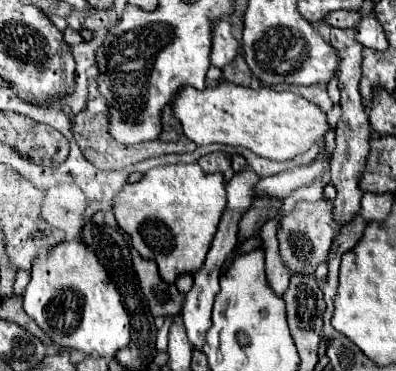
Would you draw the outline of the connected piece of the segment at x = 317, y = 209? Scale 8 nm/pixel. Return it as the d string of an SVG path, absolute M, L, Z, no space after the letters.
M324 198L318 202L298 202L292 212L282 216L278 224L278 242L280 242L280 258L284 266L298 276L312 276L316 266L326 262L330 246L334 242L334 218L332 204Z

